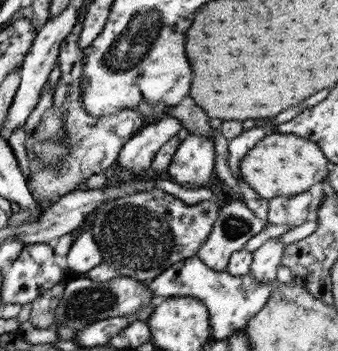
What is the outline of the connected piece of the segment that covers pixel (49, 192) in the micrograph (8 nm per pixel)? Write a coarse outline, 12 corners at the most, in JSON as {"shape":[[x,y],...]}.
{"shape":[[79,26],[61,44],[51,109],[69,155],[30,157],[43,209],[109,168],[147,122],[137,108],[93,117],[83,106]]}

